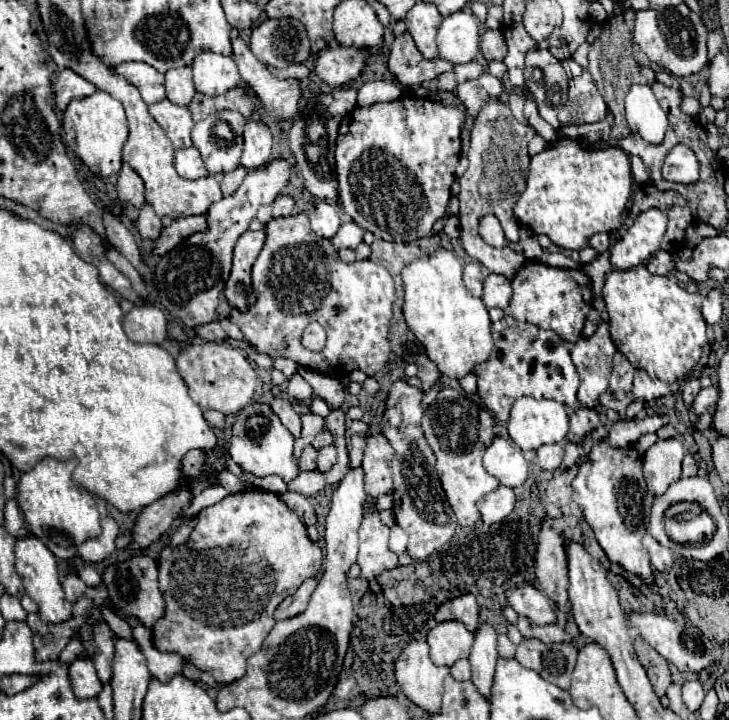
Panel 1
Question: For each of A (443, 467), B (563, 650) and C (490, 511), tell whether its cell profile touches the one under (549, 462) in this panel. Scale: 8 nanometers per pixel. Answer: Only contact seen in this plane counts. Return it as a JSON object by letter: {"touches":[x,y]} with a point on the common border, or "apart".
{"A":"apart","B":"apart","C":"apart"}

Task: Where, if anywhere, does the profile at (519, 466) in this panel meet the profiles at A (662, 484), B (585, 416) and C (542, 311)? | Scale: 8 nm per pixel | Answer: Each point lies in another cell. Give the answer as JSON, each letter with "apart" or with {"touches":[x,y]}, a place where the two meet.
{"A":"apart","B":"apart","C":"apart"}

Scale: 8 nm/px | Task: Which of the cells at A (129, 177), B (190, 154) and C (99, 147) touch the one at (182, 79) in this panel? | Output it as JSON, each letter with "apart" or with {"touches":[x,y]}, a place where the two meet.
{"A":"apart","B":"apart","C":"apart"}

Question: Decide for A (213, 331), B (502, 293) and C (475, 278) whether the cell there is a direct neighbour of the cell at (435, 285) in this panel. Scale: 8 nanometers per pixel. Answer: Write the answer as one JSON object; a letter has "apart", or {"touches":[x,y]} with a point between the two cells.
{"A":"apart","B":{"touches":[484,304]},"C":{"touches":[466,286]}}

